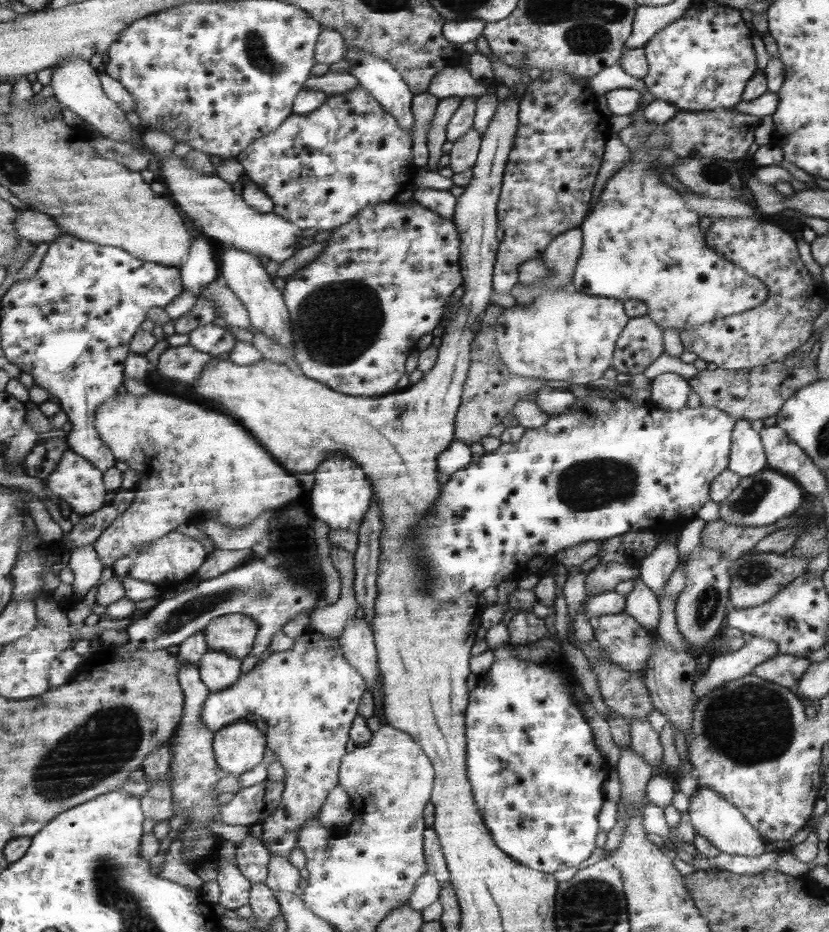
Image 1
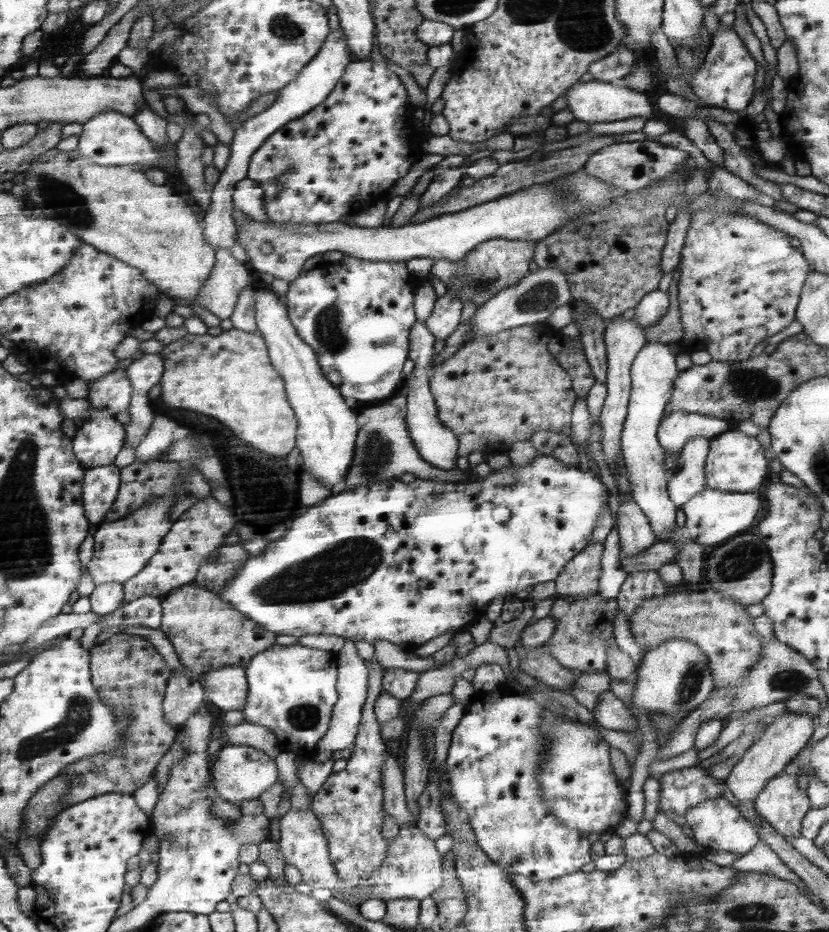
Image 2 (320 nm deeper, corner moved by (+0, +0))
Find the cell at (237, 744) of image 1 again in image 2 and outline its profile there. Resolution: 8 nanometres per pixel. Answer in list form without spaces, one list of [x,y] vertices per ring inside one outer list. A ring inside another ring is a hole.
[[[224,744],[214,756],[211,772],[218,796],[235,806],[259,799],[279,781],[275,759],[269,753],[245,744]]]

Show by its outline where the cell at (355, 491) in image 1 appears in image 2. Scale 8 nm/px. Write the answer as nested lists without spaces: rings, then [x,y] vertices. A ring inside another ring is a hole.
[[[259,289],[256,300],[257,322],[267,341],[273,366],[284,377],[289,402],[299,420],[297,448],[303,460],[300,470],[311,473],[320,485],[335,492],[343,484],[355,454],[358,432],[355,412],[347,408],[339,396],[341,392],[335,390],[331,382],[327,382],[315,350],[301,338],[290,319],[288,306],[283,306],[277,296],[271,289]]]

